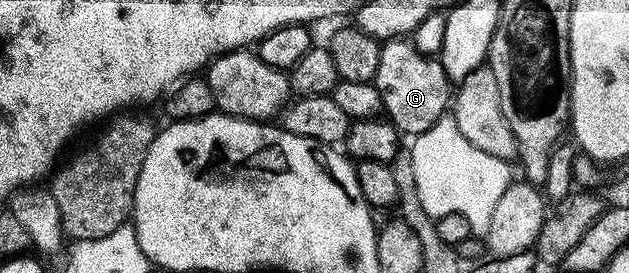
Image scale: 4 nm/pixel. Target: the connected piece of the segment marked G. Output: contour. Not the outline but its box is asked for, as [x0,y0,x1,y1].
[373,39,452,138]

